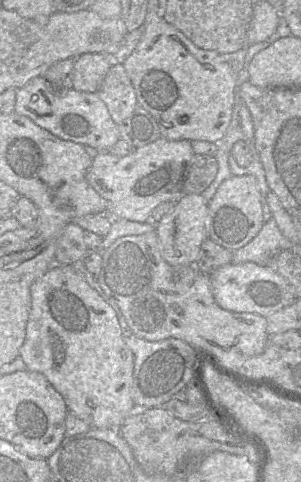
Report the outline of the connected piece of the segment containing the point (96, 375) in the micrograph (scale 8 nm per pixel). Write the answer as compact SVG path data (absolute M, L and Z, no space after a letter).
M55 264L30 286L31 308L19 356L27 370L43 374L62 395L69 412L92 428L118 429L136 410L131 397L134 355L128 348L114 309L72 265Z

